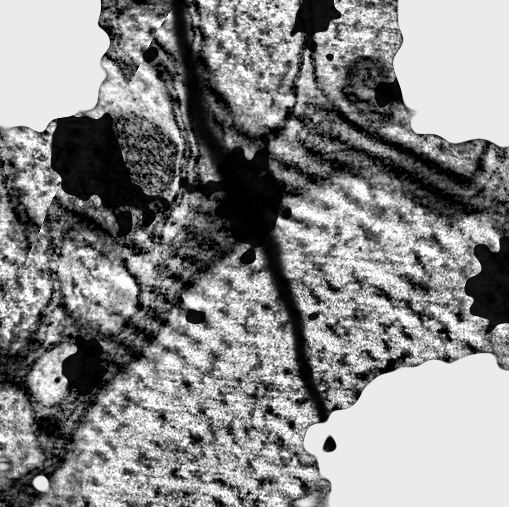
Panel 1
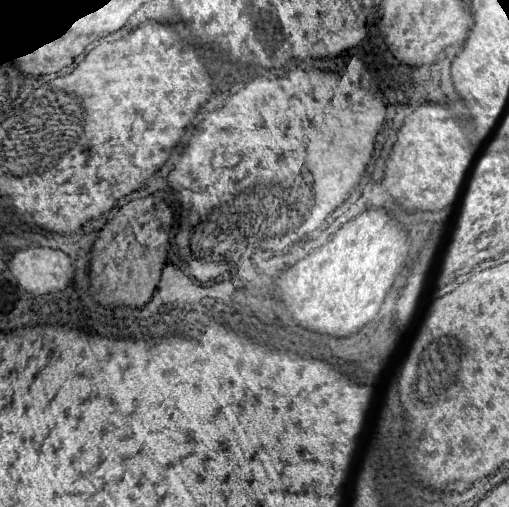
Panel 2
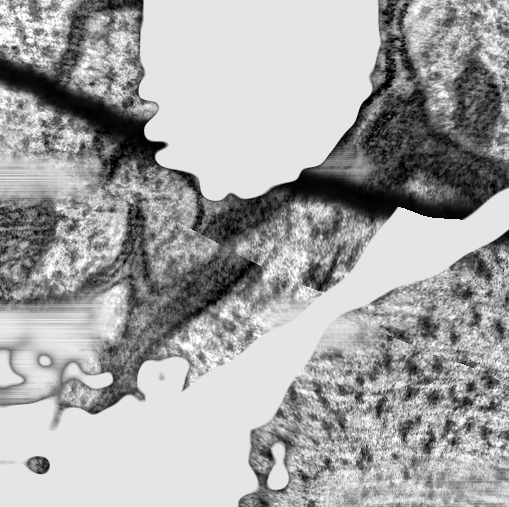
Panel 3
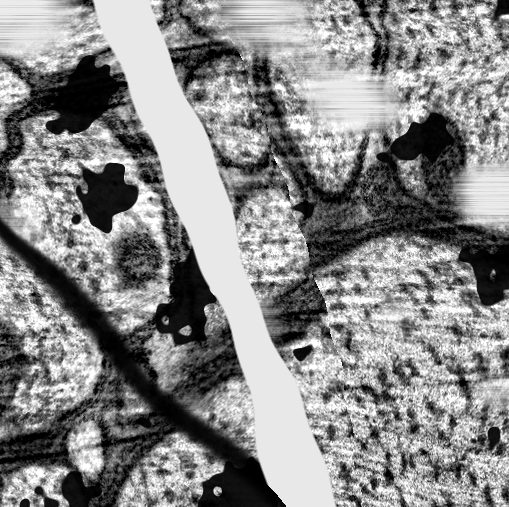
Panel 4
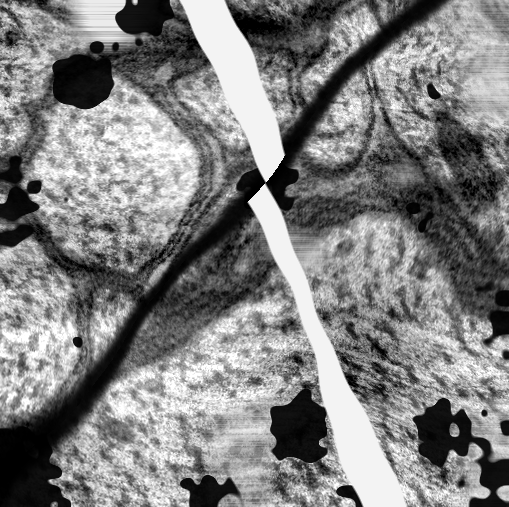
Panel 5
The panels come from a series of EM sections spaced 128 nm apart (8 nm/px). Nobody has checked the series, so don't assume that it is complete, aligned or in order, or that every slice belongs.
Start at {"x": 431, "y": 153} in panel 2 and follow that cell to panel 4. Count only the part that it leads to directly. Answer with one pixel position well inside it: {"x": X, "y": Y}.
{"x": 228, "y": 98}

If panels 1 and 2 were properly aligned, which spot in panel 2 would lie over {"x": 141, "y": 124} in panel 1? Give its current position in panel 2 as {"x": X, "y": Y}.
{"x": 313, "y": 176}

